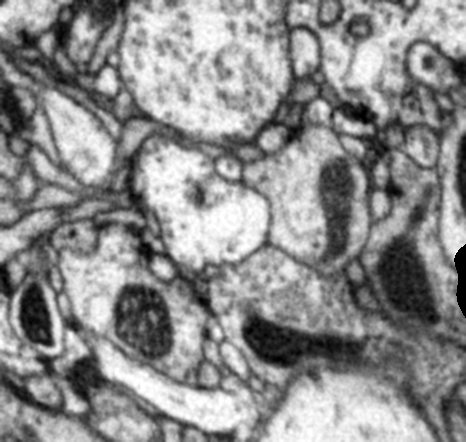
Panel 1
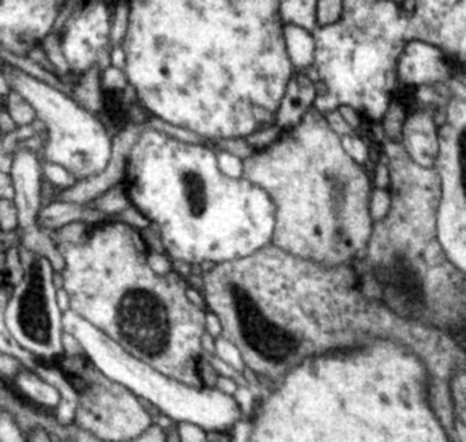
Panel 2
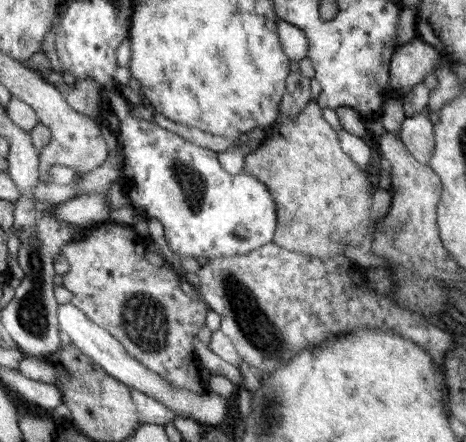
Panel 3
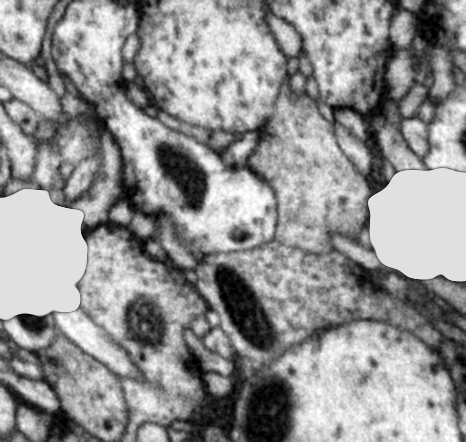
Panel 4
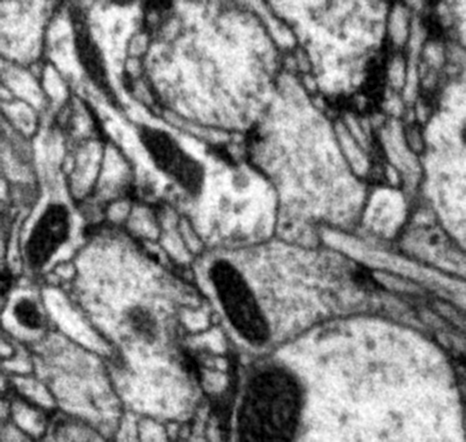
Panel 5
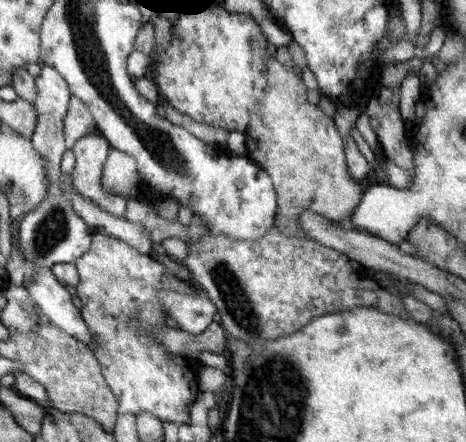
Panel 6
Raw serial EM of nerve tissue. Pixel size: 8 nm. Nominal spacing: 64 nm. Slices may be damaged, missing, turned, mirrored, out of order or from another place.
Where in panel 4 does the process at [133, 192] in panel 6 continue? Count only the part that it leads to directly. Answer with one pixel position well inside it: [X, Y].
[92, 209]

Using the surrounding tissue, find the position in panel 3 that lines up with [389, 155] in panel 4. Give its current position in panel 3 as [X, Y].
[389, 155]

